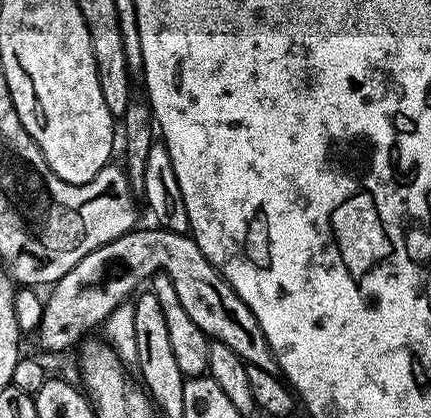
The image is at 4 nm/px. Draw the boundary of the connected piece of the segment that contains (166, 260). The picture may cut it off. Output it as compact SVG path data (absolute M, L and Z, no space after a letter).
M150 227L134 228L93 249L52 285L51 294L46 295L44 314L37 329L40 346L49 352L61 352L75 343L78 345L84 339L83 334L95 326L100 327L115 308L130 299L129 294L138 282L162 272L172 280L179 304L186 309L187 316L207 338L227 344L246 365L257 366L279 376L277 361L254 313L203 256L197 242L190 235Z

